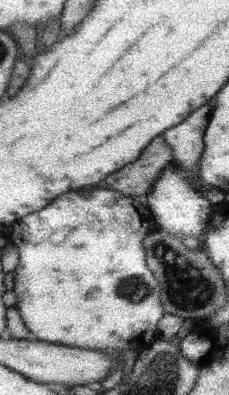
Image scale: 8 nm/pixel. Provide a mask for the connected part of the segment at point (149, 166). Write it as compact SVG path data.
M156 136L142 149L140 155L133 161L110 173L103 183L110 189L119 191L122 195L147 195L151 183L160 175L166 165L171 164L171 147L164 138Z

